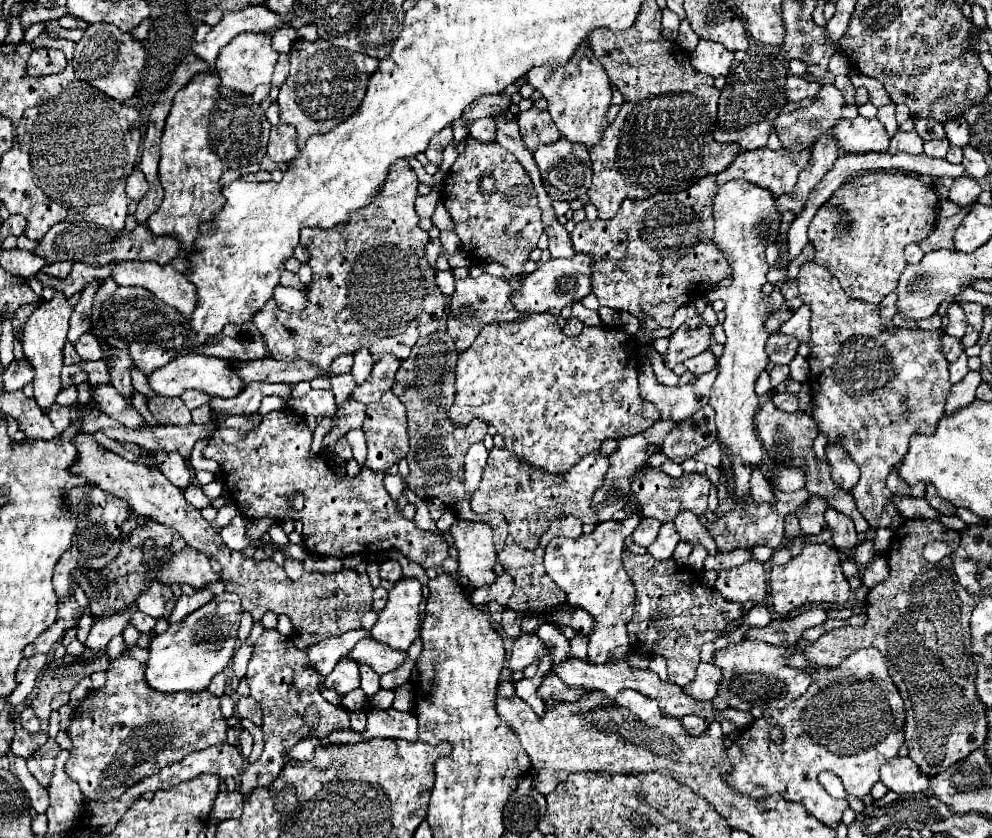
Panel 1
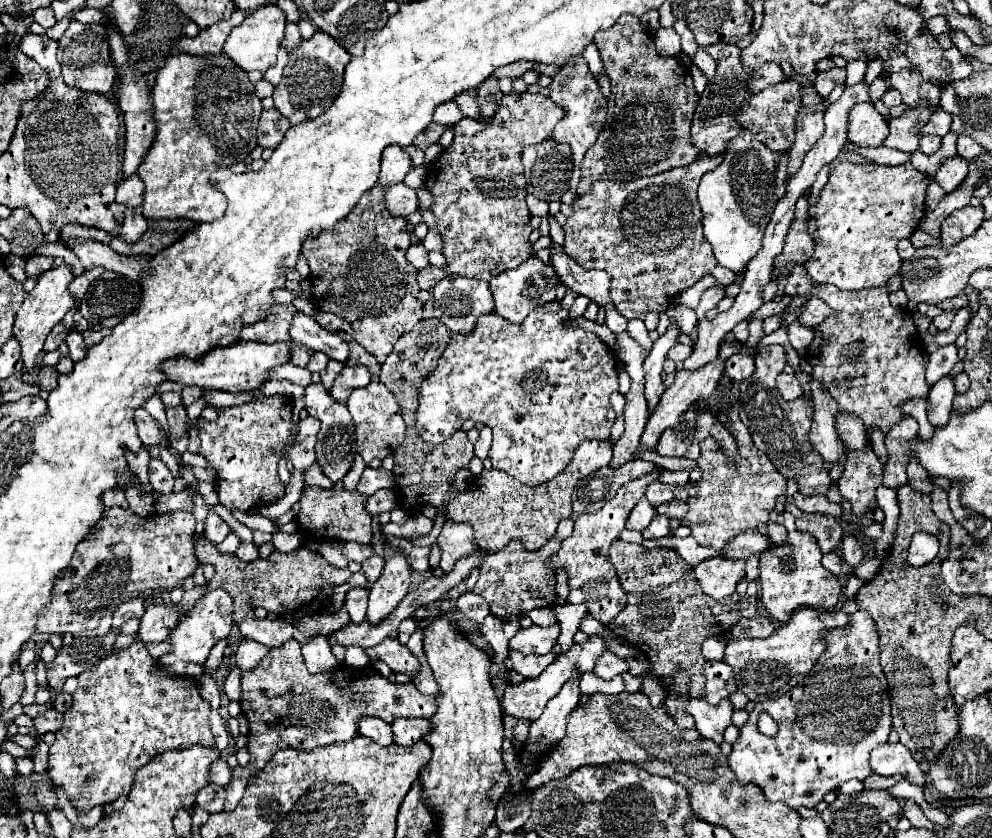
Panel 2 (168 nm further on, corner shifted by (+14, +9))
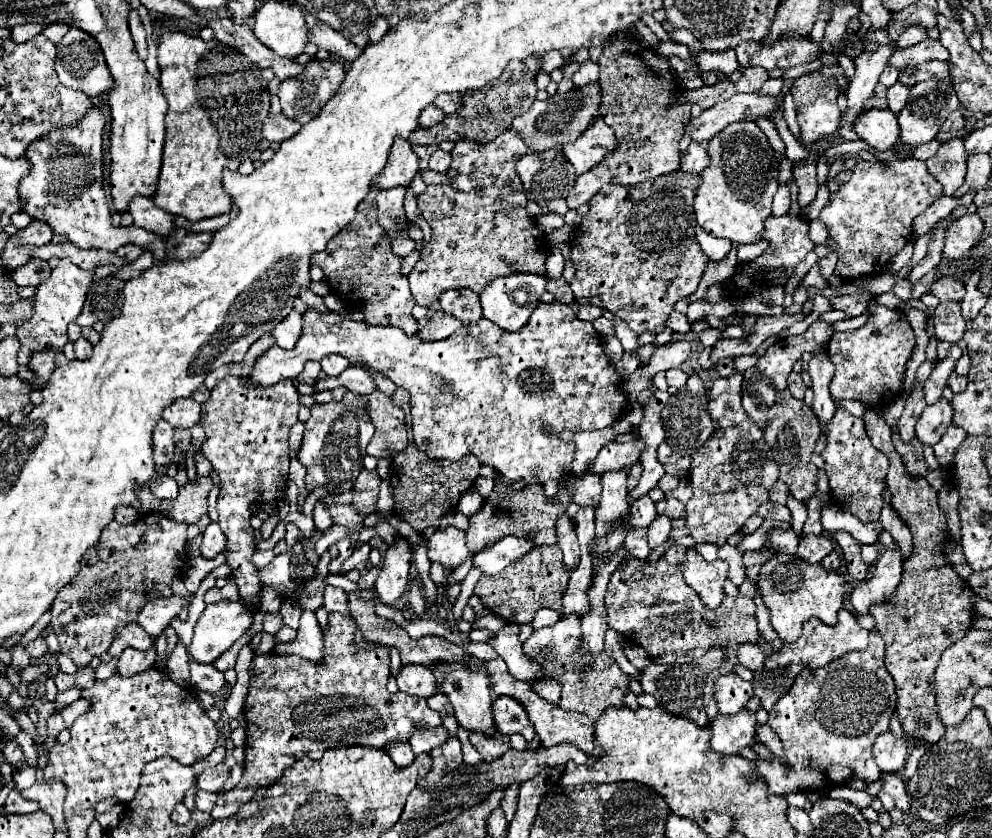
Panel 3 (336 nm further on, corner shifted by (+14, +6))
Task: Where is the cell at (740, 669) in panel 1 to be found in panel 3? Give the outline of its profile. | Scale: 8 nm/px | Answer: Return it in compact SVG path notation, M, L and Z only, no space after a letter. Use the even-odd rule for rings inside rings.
M846 608L840 610L836 626L826 626L818 618L810 618L808 622L804 622L802 636L796 642L784 644L778 652L774 650L764 658L764 668L754 672L754 680L752 680L754 696L760 698L762 706L770 712L772 706L776 704L776 700L782 698L790 690L790 684L798 678L798 666L808 668L808 670L816 670L816 668L826 666L830 660L840 658L846 652L864 650L866 646L868 646L868 630L864 630L856 622L856 616L850 610L846 610Z

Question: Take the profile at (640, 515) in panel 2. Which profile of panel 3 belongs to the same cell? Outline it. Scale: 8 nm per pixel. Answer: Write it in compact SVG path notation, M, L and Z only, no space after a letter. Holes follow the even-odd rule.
M640 496L634 504L632 504L632 526L634 528L646 528L654 518L656 518L656 506L648 496Z

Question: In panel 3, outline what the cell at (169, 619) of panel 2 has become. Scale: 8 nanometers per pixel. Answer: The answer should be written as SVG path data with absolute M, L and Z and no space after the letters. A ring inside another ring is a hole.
M150 646L148 650L134 650L132 647L126 648L120 654L120 664L118 664L118 672L122 676L132 676L140 670L146 670L150 666L154 666L156 660L156 646Z

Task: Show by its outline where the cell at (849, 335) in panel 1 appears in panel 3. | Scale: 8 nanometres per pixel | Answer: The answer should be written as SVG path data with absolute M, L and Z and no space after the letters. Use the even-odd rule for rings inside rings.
M874 298L868 302L868 322L858 330L832 334L826 354L832 358L836 372L830 382L830 394L834 402L860 400L868 406L888 406L902 392L906 378L906 362L914 348L914 330L900 310L890 310L878 304Z

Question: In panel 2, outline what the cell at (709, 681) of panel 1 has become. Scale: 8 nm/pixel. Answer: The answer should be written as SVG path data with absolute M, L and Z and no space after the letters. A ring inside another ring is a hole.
M706 661L704 671L706 671L706 701L710 705L718 705L720 701L736 693L734 671L730 665L722 661Z

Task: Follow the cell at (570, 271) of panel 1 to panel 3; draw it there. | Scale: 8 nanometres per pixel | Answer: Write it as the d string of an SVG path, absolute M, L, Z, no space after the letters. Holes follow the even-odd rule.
M510 274L504 278L496 278L480 294L484 318L488 318L490 322L494 322L504 330L518 332L528 322L536 306L540 304L540 296L546 292L546 286L548 286L548 278L544 274Z

